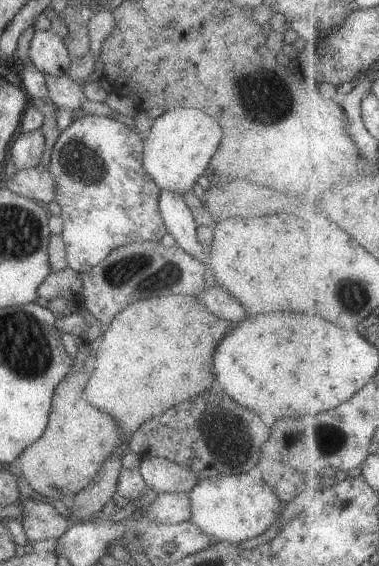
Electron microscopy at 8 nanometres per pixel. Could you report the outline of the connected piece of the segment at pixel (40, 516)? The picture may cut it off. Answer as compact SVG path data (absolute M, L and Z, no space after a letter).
M24 499L18 504L23 509L20 521L28 541L58 539L70 527L65 514L54 503Z

